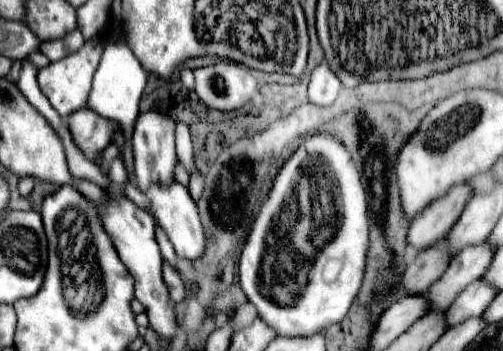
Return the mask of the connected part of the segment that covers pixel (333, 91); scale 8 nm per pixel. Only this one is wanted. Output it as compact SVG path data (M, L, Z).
M321 61L311 73L309 101L315 105L331 105L337 99L339 89L341 89L341 81L329 69L327 61Z

